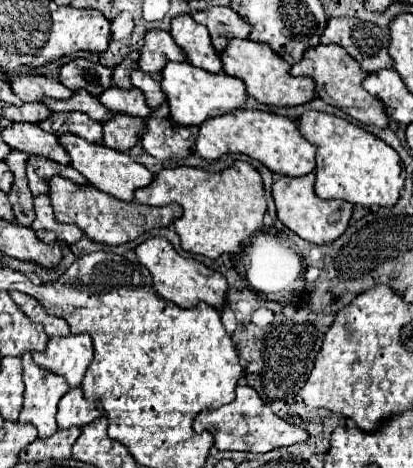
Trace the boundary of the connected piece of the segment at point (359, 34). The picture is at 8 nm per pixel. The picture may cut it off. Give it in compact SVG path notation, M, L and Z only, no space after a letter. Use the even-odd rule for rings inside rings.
M329 18L321 34L321 44L339 44L347 54L359 62L365 72L377 72L379 68L391 68L391 56L387 52L389 36L373 22L359 18Z

